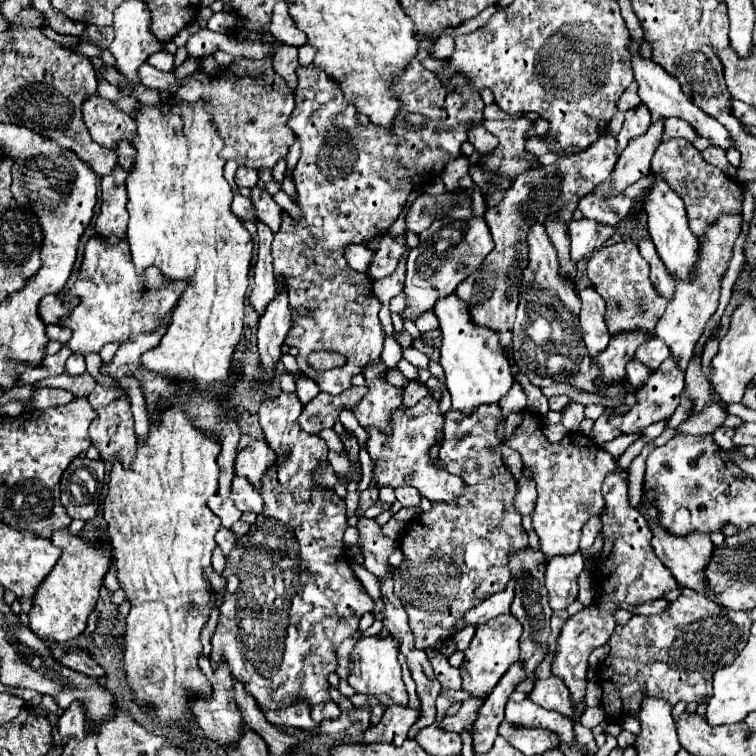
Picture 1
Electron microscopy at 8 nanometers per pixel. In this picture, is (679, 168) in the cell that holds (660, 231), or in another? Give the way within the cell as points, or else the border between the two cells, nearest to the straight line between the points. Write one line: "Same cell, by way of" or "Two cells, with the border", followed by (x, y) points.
Two cells, with the border (656, 177), (658, 180), (663, 180), (667, 183), (684, 201), (689, 227), (701, 243)

